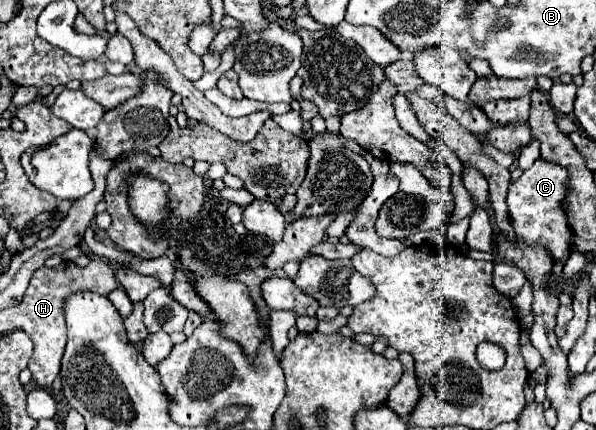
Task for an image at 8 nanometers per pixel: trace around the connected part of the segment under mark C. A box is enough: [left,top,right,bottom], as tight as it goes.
[506,159,574,263]

